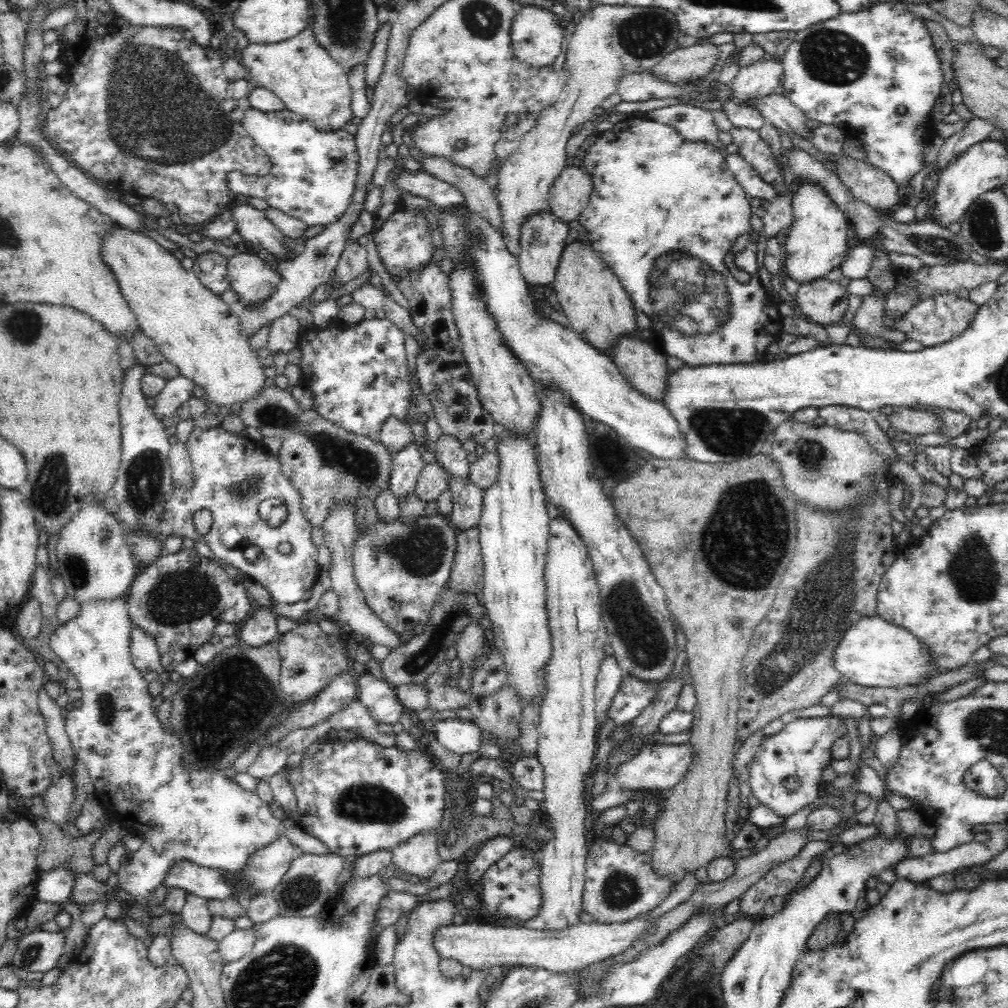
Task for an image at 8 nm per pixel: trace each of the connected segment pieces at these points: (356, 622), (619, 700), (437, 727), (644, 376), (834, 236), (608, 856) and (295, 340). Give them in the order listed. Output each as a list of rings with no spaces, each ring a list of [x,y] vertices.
[[[332,505],[329,510],[329,515],[326,517],[326,520],[322,526],[323,528],[323,536],[325,538],[325,545],[327,546],[327,550],[331,553],[331,566],[327,571],[329,577],[331,579],[331,588],[336,592],[339,596],[339,612],[336,614],[334,618],[335,623],[338,626],[342,626],[343,624],[348,624],[350,626],[353,633],[358,633],[362,636],[362,638],[368,638],[372,644],[376,646],[384,646],[390,650],[397,649],[401,647],[405,643],[401,641],[401,635],[397,632],[394,632],[386,623],[382,622],[375,614],[372,612],[372,609],[366,604],[365,594],[361,591],[358,586],[358,583],[355,581],[354,572],[354,545],[355,538],[357,536],[356,530],[354,530],[355,524],[355,509],[352,508],[352,505]]]
[[[625,674],[612,708],[609,709],[609,718],[619,725],[632,722],[646,706],[652,703],[658,689],[660,682],[646,682]]]
[[[444,719],[432,726],[438,742],[454,754],[474,754],[479,752],[482,742],[482,729],[470,720]]]
[[[630,335],[620,336],[616,340],[616,344],[605,352],[614,361],[620,375],[627,383],[652,400],[662,400],[664,388],[666,388],[666,378],[670,372],[663,352]]]
[[[796,180],[797,189],[791,197],[793,224],[783,246],[786,252],[783,274],[796,282],[810,282],[826,276],[830,270],[841,266],[846,255],[848,223],[842,210],[821,187],[809,180]]]
[[[611,838],[595,839],[592,848],[587,852],[585,864],[585,887],[583,904],[586,914],[592,916],[598,924],[626,924],[636,920],[662,904],[672,892],[672,883],[668,877],[658,877],[652,871],[650,855],[640,854],[626,844],[616,844]]]
[[[288,312],[270,324],[267,346],[270,352],[286,353],[298,346],[300,335],[304,332],[298,320],[298,317]]]

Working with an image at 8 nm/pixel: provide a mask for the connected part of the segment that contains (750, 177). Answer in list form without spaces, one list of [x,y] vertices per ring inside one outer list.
[[[738,153],[724,154],[726,166],[732,171],[732,176],[742,185],[749,198],[760,198],[765,204],[772,203],[778,195],[770,183],[758,176],[758,173],[744,162]]]

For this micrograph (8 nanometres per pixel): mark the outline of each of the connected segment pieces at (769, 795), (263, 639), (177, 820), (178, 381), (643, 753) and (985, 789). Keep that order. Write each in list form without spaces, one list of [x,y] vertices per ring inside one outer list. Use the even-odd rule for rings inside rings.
[[[823,716],[820,718],[797,718],[790,720],[776,735],[762,741],[758,752],[751,760],[749,783],[751,794],[756,796],[759,804],[764,804],[782,817],[784,821],[812,804],[824,791],[826,783],[822,782],[822,768],[830,762],[830,746],[835,740],[846,736],[844,718]],[[796,774],[800,778],[800,787],[789,792],[782,785],[782,779]]]
[[[255,607],[253,615],[240,625],[238,638],[252,648],[260,648],[275,640],[279,634],[276,629],[274,611],[266,607]]]
[[[114,596],[112,600],[102,600],[100,598],[100,600],[88,600],[88,602],[80,604],[78,614],[76,614],[72,620],[66,620],[66,622],[64,622],[64,624],[60,624],[58,628],[54,628],[49,638],[49,645],[52,652],[58,656],[64,664],[66,664],[68,669],[70,669],[70,672],[76,676],[76,680],[80,683],[78,690],[80,691],[81,706],[80,708],[74,708],[70,712],[66,713],[65,731],[68,733],[73,750],[75,750],[77,754],[77,758],[86,764],[89,777],[92,780],[92,784],[94,784],[94,795],[102,803],[103,810],[105,811],[105,814],[109,816],[110,821],[120,824],[120,826],[127,828],[130,833],[143,838],[141,847],[136,852],[132,853],[132,857],[128,864],[121,866],[117,870],[119,883],[122,885],[124,890],[124,896],[128,898],[130,902],[130,909],[124,913],[124,917],[130,917],[130,919],[144,928],[148,928],[150,920],[156,920],[156,917],[149,914],[149,910],[145,910],[150,909],[151,906],[156,906],[151,905],[149,897],[152,895],[154,889],[158,888],[158,886],[162,883],[164,874],[166,874],[166,872],[168,872],[168,868],[170,868],[170,862],[174,862],[174,860],[182,860],[182,858],[188,858],[196,864],[206,868],[218,869],[220,871],[230,873],[230,875],[234,877],[235,890],[233,896],[230,898],[233,899],[237,907],[245,908],[248,906],[249,902],[252,902],[252,900],[256,900],[256,898],[260,898],[260,896],[264,896],[269,893],[266,891],[264,893],[256,893],[253,888],[249,888],[249,886],[243,882],[241,874],[245,871],[245,866],[250,856],[252,856],[255,852],[260,851],[261,848],[273,843],[275,840],[280,839],[281,836],[284,835],[281,830],[282,820],[272,815],[269,805],[264,803],[264,801],[258,797],[257,793],[244,791],[235,781],[230,781],[226,777],[223,777],[222,773],[212,773],[206,769],[192,769],[191,771],[184,771],[184,767],[180,765],[180,758],[182,758],[182,752],[184,752],[184,749],[182,749],[182,741],[178,739],[178,735],[174,735],[174,733],[170,730],[165,732],[164,729],[162,729],[162,726],[160,726],[158,717],[156,717],[156,712],[154,711],[154,708],[152,708],[153,700],[150,699],[148,692],[149,683],[142,677],[140,671],[132,665],[130,645],[133,626],[134,624],[131,621],[129,611],[127,610],[126,597]]]
[[[182,375],[165,381],[160,394],[151,399],[151,408],[156,419],[162,422],[165,418],[173,418],[178,408],[193,397],[194,383]]]
[[[652,742],[644,745],[632,760],[620,765],[615,778],[624,790],[674,788],[687,775],[689,766],[694,759],[695,754],[693,754],[693,748],[689,742],[684,744],[658,744]]]
[[[988,759],[973,764],[963,776],[964,784],[984,797],[1001,797],[1007,790],[1006,781]]]

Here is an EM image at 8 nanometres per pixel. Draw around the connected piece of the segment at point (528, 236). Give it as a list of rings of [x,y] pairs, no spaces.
[[[542,210],[533,216],[527,217],[518,228],[519,256],[517,256],[518,268],[524,280],[530,284],[550,284],[554,280],[556,266],[562,254],[562,248],[568,242],[568,225],[562,223],[554,214]]]

